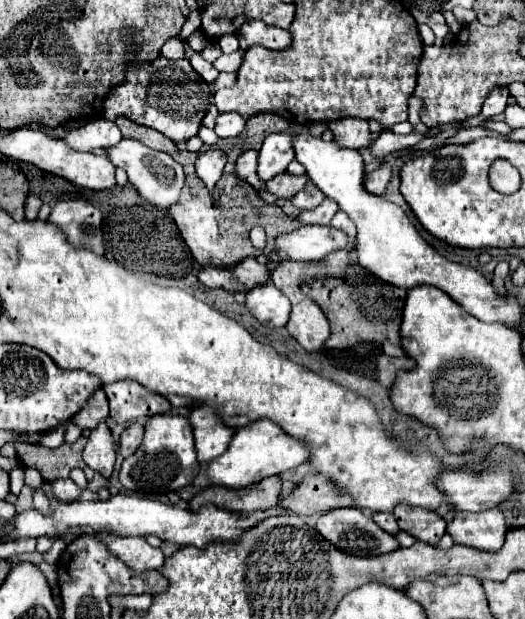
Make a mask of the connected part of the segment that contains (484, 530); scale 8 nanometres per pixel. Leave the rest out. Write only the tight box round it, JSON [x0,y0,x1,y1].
[446,509,508,553]

